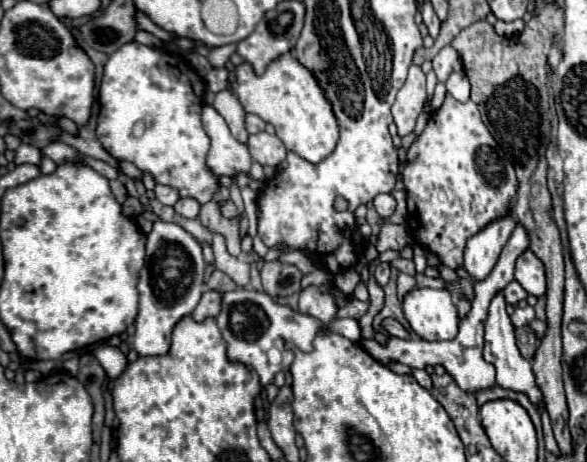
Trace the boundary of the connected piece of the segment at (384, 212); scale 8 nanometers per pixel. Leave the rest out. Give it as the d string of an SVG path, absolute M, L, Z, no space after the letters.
M379 194L379 196L375 196L375 210L379 212L379 216L381 218L389 218L389 216L393 216L393 212L395 212L395 198L391 196L391 194Z

